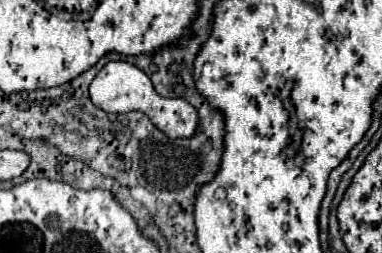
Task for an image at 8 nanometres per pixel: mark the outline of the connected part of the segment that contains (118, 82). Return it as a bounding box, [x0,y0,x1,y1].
[91,60,197,138]

